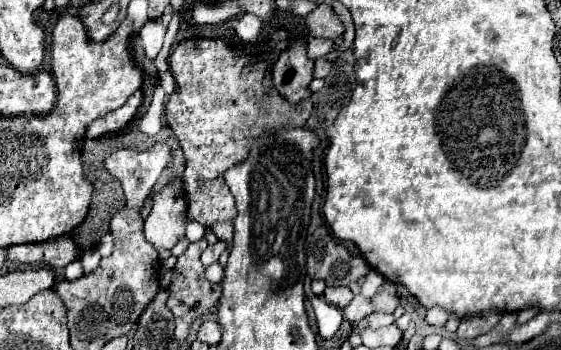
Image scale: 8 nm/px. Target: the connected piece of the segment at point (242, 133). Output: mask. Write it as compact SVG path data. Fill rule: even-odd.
M286 30L274 32L268 46L274 56L266 62L252 58L244 50L234 50L222 40L194 38L180 42L168 58L170 72L176 80L176 92L166 104L166 118L186 156L184 190L188 216L206 228L236 218L234 196L224 180L224 172L244 162L258 138L270 130L304 126L312 112L310 100L288 104L272 86L270 68L288 46Z

